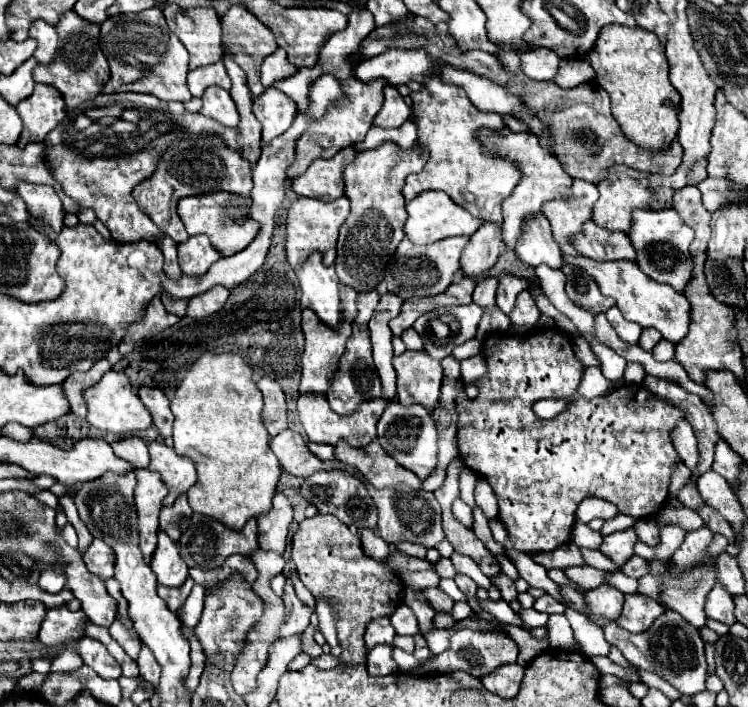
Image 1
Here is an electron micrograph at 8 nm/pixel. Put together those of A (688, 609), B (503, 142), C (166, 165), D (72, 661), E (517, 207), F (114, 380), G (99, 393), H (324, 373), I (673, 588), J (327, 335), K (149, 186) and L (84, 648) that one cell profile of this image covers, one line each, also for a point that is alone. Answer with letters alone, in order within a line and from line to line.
A I
B E
C K
D
F G
H J
L

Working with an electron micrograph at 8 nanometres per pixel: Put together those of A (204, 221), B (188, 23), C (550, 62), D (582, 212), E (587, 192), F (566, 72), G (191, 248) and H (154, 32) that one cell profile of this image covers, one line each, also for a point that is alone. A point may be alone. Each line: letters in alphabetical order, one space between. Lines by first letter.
A
B
C
D E
F
G
H

